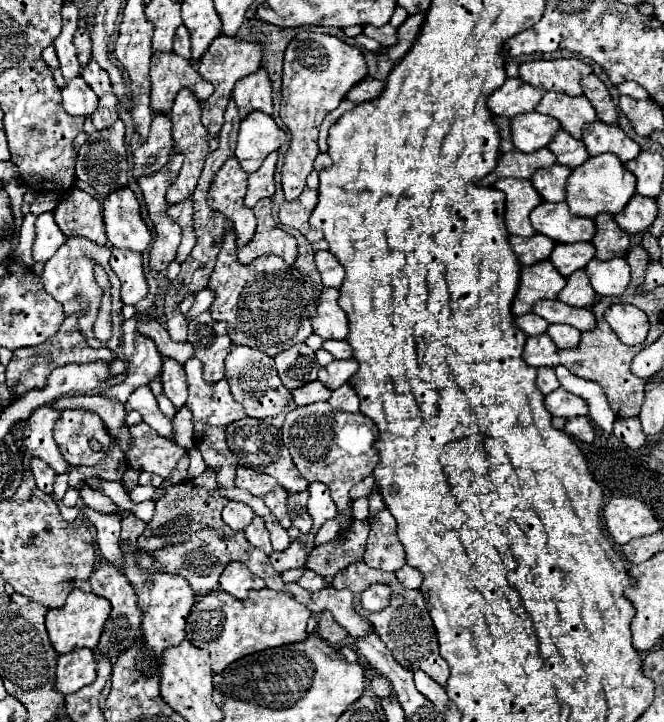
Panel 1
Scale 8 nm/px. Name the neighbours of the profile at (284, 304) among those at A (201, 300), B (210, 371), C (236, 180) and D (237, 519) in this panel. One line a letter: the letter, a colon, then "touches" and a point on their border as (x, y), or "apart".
A: touches (213, 298)
B: touches (225, 323)
C: touches (235, 235)
D: apart

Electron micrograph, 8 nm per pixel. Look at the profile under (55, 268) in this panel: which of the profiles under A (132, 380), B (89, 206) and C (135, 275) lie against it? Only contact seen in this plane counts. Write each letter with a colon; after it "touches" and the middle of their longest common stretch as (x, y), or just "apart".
A: touches (121, 335)
B: touches (89, 239)
C: touches (117, 277)

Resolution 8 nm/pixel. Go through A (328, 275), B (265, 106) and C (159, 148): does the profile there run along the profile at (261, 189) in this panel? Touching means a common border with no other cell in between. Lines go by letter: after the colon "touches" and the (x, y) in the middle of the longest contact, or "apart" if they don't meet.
A: apart
B: apart
C: apart

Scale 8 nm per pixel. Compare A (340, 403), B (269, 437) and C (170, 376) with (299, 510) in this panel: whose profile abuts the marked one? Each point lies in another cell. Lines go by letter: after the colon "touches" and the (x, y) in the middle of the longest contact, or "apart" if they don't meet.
A: apart
B: touches (298, 491)
C: apart

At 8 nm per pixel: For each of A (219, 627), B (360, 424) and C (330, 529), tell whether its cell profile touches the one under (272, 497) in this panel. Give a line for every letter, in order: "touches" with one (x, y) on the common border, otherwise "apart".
A: apart
B: apart
C: apart

